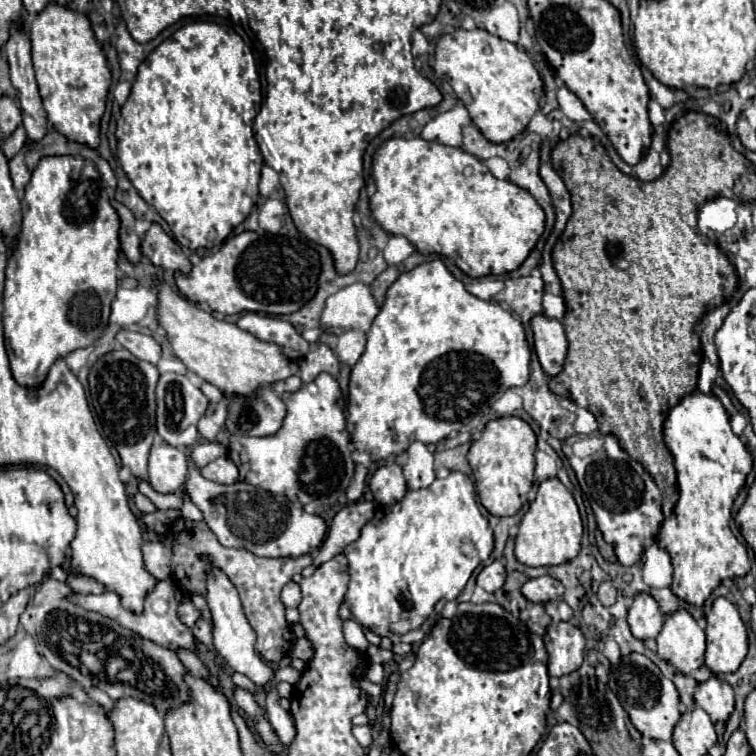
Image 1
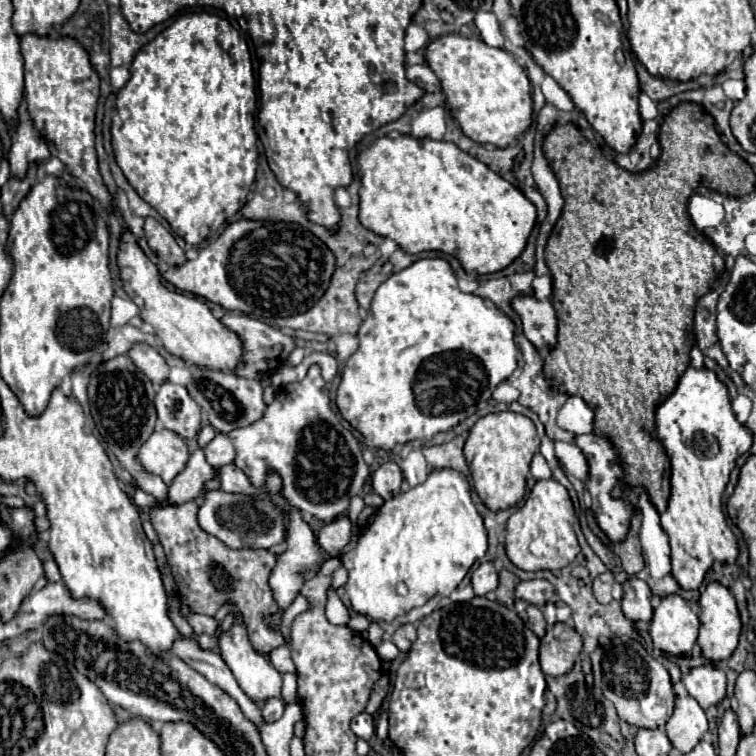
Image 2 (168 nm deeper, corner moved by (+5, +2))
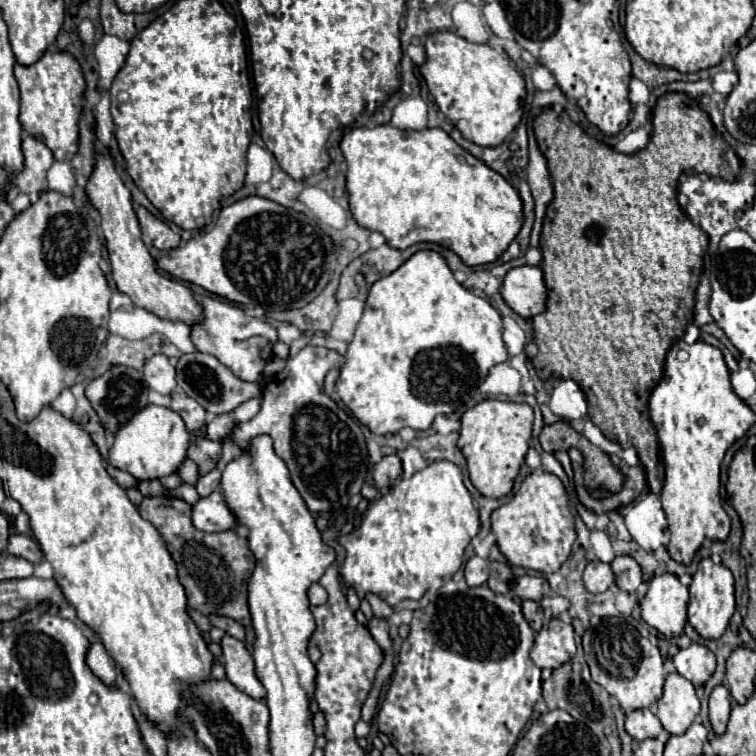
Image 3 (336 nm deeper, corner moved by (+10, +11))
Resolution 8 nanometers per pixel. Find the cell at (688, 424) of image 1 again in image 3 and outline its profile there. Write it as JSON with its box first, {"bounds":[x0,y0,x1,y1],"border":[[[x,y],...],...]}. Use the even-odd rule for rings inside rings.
{"bounds":[649,340,755,564],"border":[[[677,340],[671,346],[671,350],[667,354],[667,362],[665,362],[663,380],[659,382],[659,386],[653,390],[653,394],[649,398],[649,414],[651,414],[651,422],[657,430],[659,444],[663,450],[663,460],[665,460],[665,482],[663,482],[663,490],[661,490],[661,504],[667,514],[669,532],[671,532],[667,552],[675,562],[689,564],[693,560],[695,552],[701,548],[705,538],[709,538],[713,542],[715,540],[723,542],[729,536],[731,520],[729,520],[727,512],[721,508],[721,498],[719,498],[719,466],[723,462],[727,448],[753,426],[755,414],[733,392],[723,354],[717,348],[713,348],[701,340],[697,340],[695,344],[685,344],[683,340]],[[679,350],[685,350],[689,354],[689,358],[685,362],[677,360]]]}

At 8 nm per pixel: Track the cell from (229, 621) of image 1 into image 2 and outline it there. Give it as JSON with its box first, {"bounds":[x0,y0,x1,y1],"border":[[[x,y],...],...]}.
{"bounds":[220,621,282,703],"border":[[[234,621],[234,627],[228,629],[228,633],[220,635],[220,651],[222,651],[222,659],[226,661],[226,665],[230,667],[230,671],[234,673],[238,685],[242,687],[242,691],[254,701],[254,703],[264,703],[270,697],[280,697],[280,687],[282,687],[282,675],[274,669],[274,665],[268,661],[268,657],[258,655],[248,639],[246,627],[240,621]]]}

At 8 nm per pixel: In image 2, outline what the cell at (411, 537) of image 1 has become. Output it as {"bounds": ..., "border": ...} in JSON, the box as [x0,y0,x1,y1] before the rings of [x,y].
{"bounds":[342,469,488,623],"border":[[[436,469],[430,477],[406,493],[398,493],[376,511],[374,523],[370,523],[358,539],[358,545],[342,557],[348,569],[346,593],[350,597],[352,609],[372,621],[390,623],[398,615],[406,615],[414,607],[422,607],[435,595],[449,596],[464,579],[472,563],[484,557],[488,549],[486,529],[480,513],[476,511],[470,497],[468,479],[454,469]]]}

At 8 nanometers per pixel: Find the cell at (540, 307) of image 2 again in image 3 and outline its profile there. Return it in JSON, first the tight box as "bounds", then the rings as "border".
{"bounds":[501,266,547,320],"border":[[[519,266],[509,270],[501,288],[501,296],[509,308],[525,320],[531,320],[531,316],[545,312],[547,288],[541,268]]]}

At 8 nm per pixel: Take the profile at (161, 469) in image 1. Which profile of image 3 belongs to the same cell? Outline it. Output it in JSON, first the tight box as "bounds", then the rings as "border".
{"bounds":[109,404,191,482],"border":[[[149,404],[129,424],[125,424],[121,430],[115,434],[115,444],[109,450],[109,462],[135,476],[139,482],[141,480],[155,480],[161,476],[169,476],[177,472],[181,462],[185,460],[187,446],[191,442],[189,432],[185,430],[185,424],[181,416],[165,406],[153,406]]]}

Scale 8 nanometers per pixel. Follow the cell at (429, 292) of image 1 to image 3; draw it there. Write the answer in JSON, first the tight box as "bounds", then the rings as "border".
{"bounds":[335,250,509,434],"border":[[[419,250],[401,264],[401,268],[371,286],[365,312],[347,348],[345,364],[341,366],[335,388],[341,402],[373,434],[397,434],[405,426],[413,430],[429,430],[435,416],[455,412],[467,396],[477,392],[477,386],[485,382],[495,364],[509,360],[501,336],[501,314],[491,302],[459,284],[441,254]]]}

